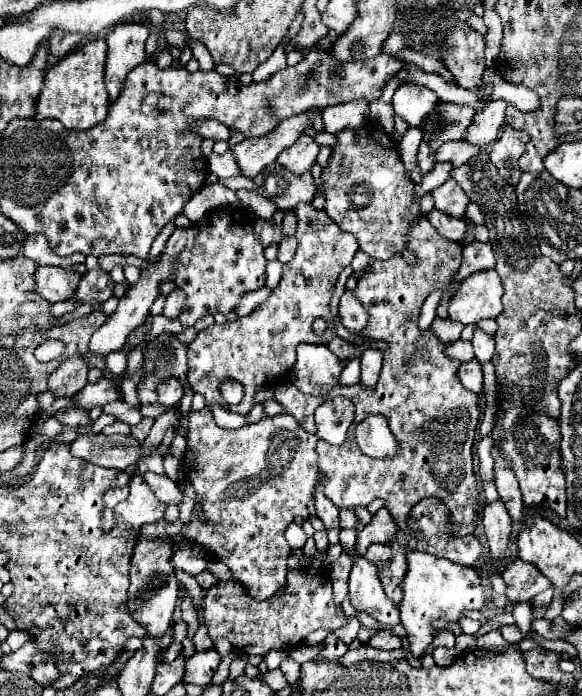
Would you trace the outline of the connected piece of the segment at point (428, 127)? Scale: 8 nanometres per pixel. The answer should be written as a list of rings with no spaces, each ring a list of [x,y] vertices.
[[[441,100],[438,105],[442,108],[443,123],[438,126],[435,121],[431,120],[420,125],[423,133],[431,138],[430,147],[435,151],[447,141],[462,139],[474,115],[472,107],[460,107],[456,103]]]

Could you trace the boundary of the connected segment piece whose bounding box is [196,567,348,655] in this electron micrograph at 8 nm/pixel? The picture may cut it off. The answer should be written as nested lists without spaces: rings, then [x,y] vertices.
[[[288,569],[286,587],[280,595],[268,601],[248,599],[244,587],[236,581],[220,581],[204,591],[202,609],[196,609],[198,619],[208,627],[210,639],[228,639],[232,647],[244,655],[266,655],[270,649],[292,649],[300,645],[308,633],[324,627],[338,629],[348,623],[342,605],[334,603],[332,581],[328,575]]]

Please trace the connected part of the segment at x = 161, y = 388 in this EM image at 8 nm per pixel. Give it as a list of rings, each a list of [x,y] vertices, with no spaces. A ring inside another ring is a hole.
[[[170,377],[170,379],[166,379],[166,381],[162,381],[162,383],[158,385],[156,393],[158,393],[158,403],[160,403],[160,405],[164,405],[164,407],[174,407],[174,405],[180,403],[184,389],[182,389],[182,385],[180,385],[178,379]]]

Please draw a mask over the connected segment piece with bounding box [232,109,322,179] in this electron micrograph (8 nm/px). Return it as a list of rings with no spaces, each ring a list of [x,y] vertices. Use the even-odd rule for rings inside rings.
[[[310,109],[306,113],[294,115],[284,119],[276,129],[262,137],[250,137],[240,141],[232,147],[232,153],[236,155],[236,163],[244,177],[258,175],[266,165],[272,165],[278,157],[278,153],[286,147],[290,147],[302,131],[312,127],[312,113],[322,113],[322,109]]]

